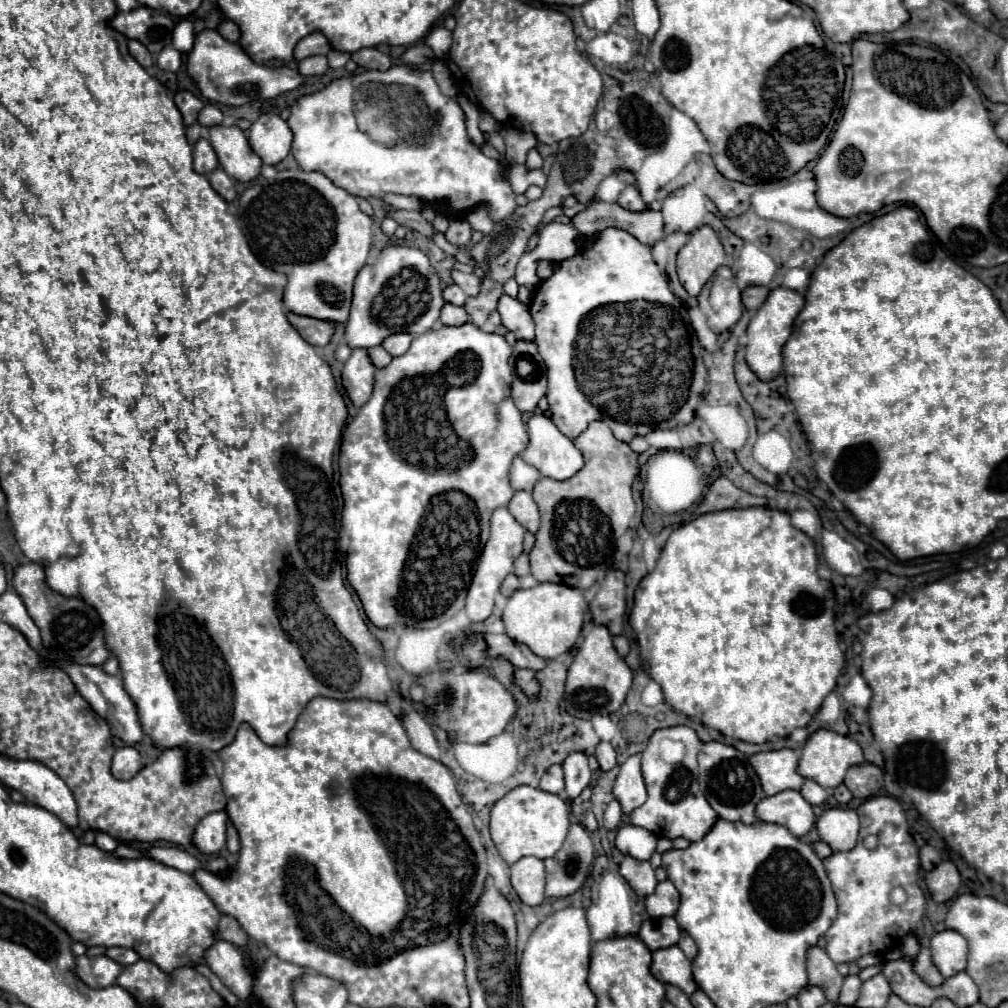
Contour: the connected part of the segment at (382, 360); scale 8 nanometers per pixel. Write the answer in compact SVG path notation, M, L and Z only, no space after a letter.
M382 346L372 348L372 350L370 350L370 358L372 358L372 362L374 362L376 368L384 368L384 366L392 360L392 356L388 356L388 352L386 352Z

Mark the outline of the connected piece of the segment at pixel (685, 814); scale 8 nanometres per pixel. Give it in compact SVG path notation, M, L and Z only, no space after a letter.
M688 726L656 730L642 756L642 776L648 788L648 800L630 814L630 824L650 830L658 838L686 838L698 842L716 822L718 814L698 788L698 750L700 738Z

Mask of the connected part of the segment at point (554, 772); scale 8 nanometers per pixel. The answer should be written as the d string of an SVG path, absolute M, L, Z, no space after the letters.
M552 766L546 770L546 774L542 776L540 788L544 792L552 792L552 794L562 794L564 792L564 776L562 776L562 766Z

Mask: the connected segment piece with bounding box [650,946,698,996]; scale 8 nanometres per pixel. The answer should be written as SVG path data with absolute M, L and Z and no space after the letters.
M678 946L656 950L652 954L652 968L650 970L660 982L678 986L688 996L694 994L694 990L698 988L692 978L690 960L682 954L682 950Z

